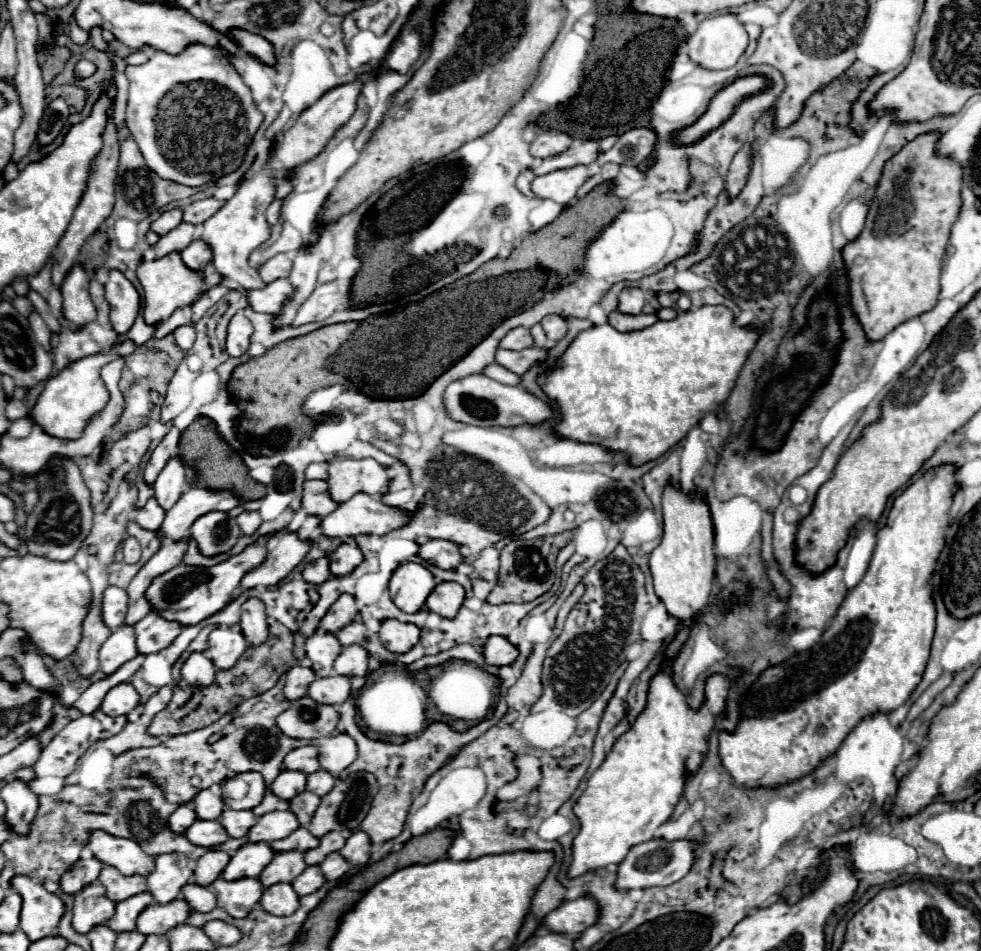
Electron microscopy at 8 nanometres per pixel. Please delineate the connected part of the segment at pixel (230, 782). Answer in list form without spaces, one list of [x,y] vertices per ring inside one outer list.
[[[258,772],[236,774],[222,782],[222,798],[232,810],[252,810],[264,798],[266,784]]]

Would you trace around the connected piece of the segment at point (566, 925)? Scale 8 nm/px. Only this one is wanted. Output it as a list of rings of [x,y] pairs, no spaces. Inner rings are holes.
[[[582,896],[564,902],[558,910],[544,918],[544,926],[560,934],[582,934],[586,928],[598,924],[600,904],[592,896]]]

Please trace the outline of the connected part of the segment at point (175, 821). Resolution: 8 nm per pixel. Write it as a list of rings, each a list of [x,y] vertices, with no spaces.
[[[182,804],[176,808],[176,812],[170,816],[170,828],[178,834],[186,832],[186,828],[190,824],[194,824],[196,820],[196,812],[194,812],[194,806],[192,804]]]

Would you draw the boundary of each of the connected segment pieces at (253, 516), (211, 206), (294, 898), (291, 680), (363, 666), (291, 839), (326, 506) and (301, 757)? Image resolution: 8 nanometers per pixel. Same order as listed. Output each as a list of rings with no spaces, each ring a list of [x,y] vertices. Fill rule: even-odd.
[[[244,510],[242,514],[238,514],[236,522],[240,524],[242,534],[254,534],[254,532],[258,530],[258,526],[262,524],[262,518],[260,518],[258,512],[248,512],[248,510]]]
[[[202,198],[202,200],[196,200],[196,202],[192,202],[190,206],[184,208],[184,222],[202,224],[210,216],[214,216],[222,206],[224,206],[224,202],[218,200],[218,198]]]
[[[274,884],[262,894],[260,906],[274,916],[290,916],[298,910],[300,900],[290,884]]]
[[[294,666],[286,672],[286,684],[284,684],[284,696],[288,700],[298,700],[308,692],[308,684],[312,684],[314,680],[314,672],[312,668],[304,668],[304,666]]]
[[[360,644],[344,646],[342,654],[334,662],[334,674],[342,676],[366,676],[368,674],[368,652]]]
[[[300,826],[296,832],[292,832],[290,836],[272,842],[272,850],[274,852],[288,852],[288,850],[298,850],[298,852],[308,852],[312,848],[316,848],[320,844],[320,840],[316,836],[312,836],[304,826]]]
[[[308,480],[304,482],[304,496],[302,496],[302,506],[308,514],[316,516],[326,516],[338,508],[340,502],[336,502],[328,494],[328,482],[326,480]]]
[[[302,746],[292,750],[286,758],[284,758],[284,766],[288,770],[300,770],[304,774],[312,774],[320,770],[318,764],[318,748],[316,746]]]

